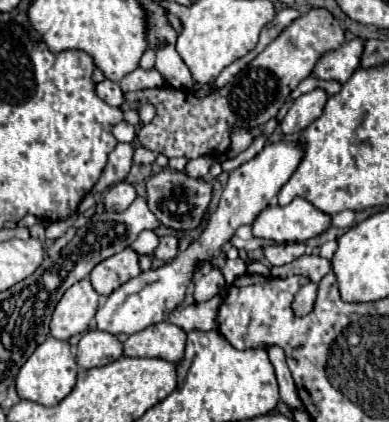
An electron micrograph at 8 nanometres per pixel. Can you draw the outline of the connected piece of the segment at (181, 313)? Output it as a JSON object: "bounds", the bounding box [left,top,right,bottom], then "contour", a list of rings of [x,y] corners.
{"bounds":[168,297,222,331],"contour":[[[212,297],[210,301],[204,301],[202,307],[195,302],[186,309],[174,309],[168,315],[168,323],[174,323],[186,331],[192,331],[192,329],[212,331],[216,329],[216,313],[220,303],[222,303],[222,297]]]}

